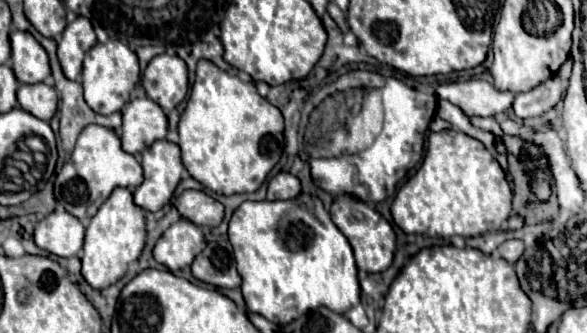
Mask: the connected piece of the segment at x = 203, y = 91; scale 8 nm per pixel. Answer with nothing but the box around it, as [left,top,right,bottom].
[178,60,284,196]

